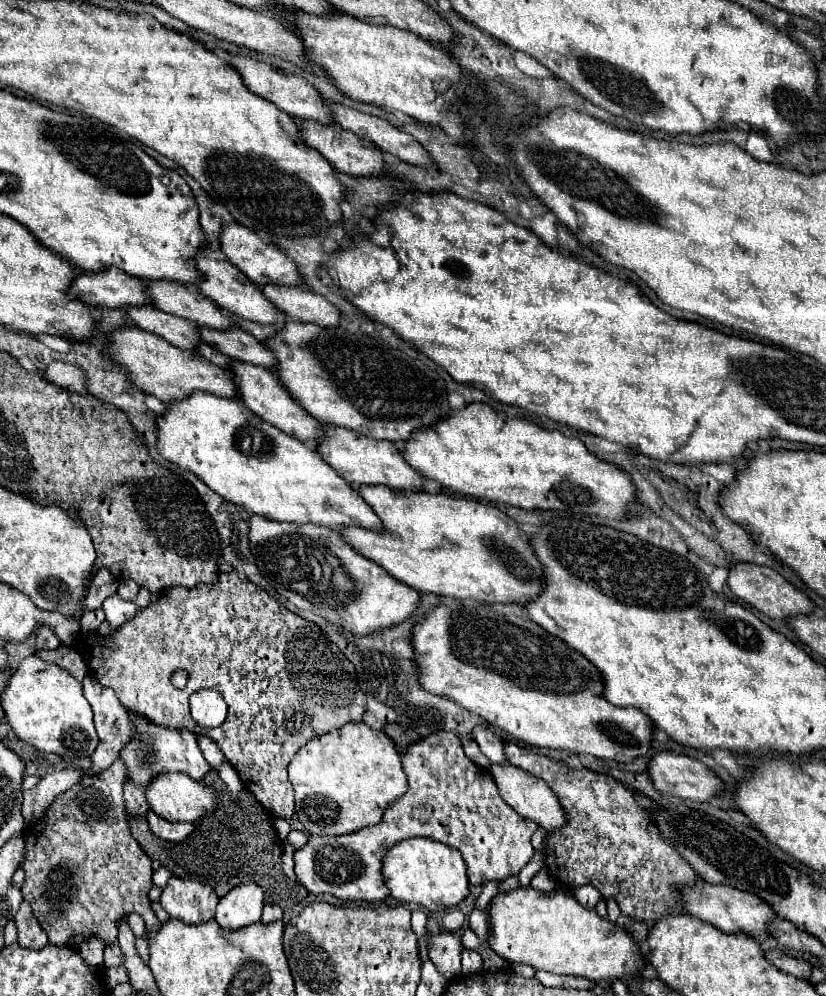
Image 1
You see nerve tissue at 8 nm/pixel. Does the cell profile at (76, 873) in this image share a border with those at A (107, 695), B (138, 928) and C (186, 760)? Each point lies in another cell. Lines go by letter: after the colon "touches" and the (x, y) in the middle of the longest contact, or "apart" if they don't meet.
A: touches (105, 769)
B: touches (138, 913)
C: touches (126, 765)

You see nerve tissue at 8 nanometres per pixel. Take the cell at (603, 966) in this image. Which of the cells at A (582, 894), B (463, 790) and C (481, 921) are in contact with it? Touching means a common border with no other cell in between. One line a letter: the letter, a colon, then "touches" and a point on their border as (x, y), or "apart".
A: touches (580, 902)
B: touches (491, 900)
C: touches (490, 924)

